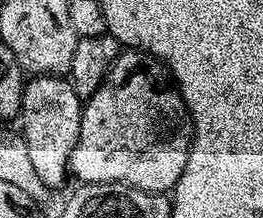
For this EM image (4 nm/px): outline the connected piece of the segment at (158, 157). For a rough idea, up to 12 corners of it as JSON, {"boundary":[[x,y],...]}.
{"boundary":[[125,50],[83,104],[80,183],[168,193],[192,118],[169,70]]}

